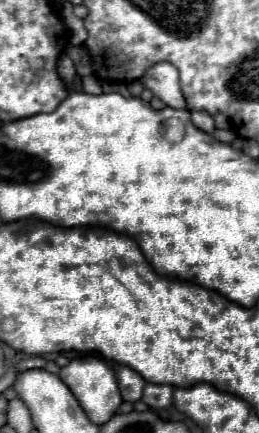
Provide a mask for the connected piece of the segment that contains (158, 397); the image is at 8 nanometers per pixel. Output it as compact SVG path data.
M148 383L144 387L144 397L142 401L152 407L152 409L166 409L172 405L172 385L156 385L156 383Z

